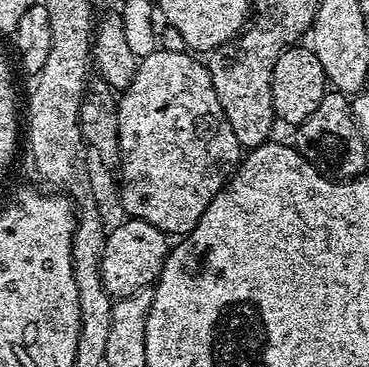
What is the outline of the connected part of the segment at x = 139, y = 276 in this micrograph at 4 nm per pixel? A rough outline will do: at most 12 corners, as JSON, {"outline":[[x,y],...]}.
{"outline":[[140,218],[106,235],[101,280],[133,296],[163,271],[168,235]]}

